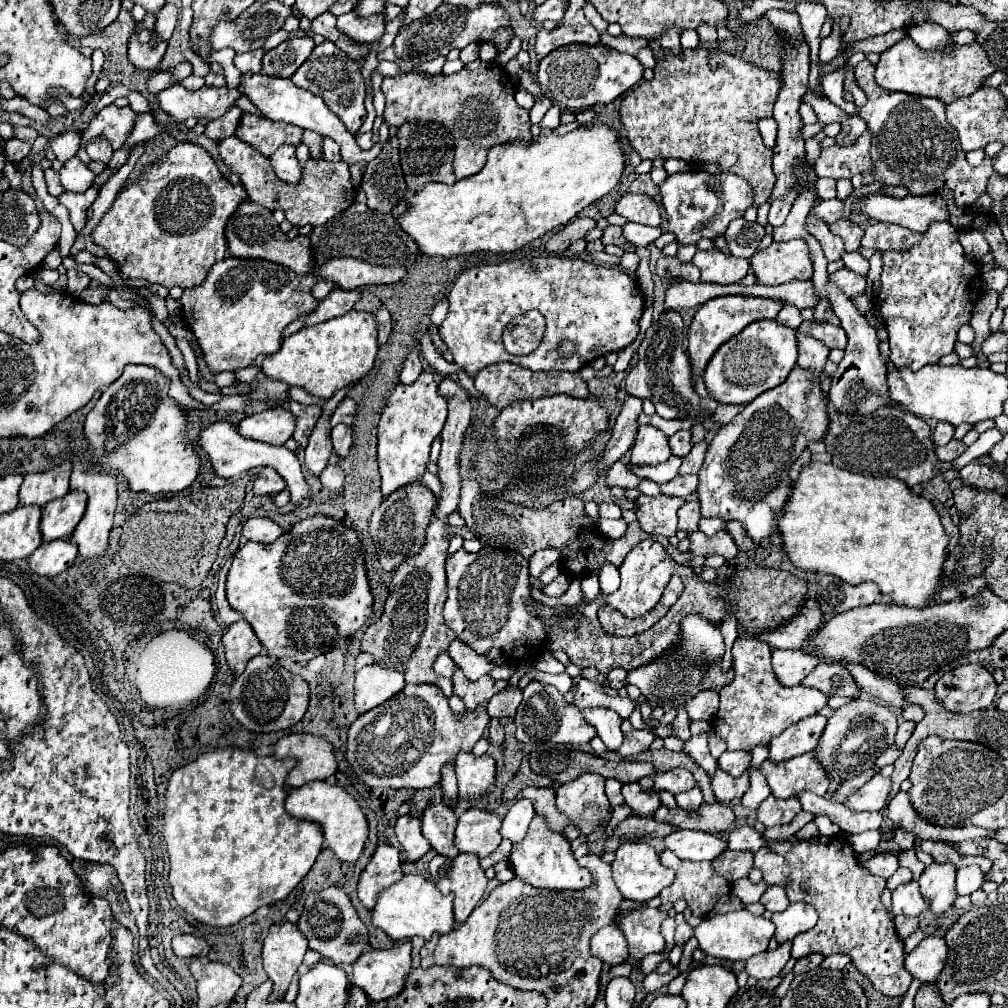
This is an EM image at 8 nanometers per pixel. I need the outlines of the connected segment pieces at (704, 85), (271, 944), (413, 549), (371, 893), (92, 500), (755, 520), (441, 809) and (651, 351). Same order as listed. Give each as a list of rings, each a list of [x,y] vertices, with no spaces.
[[[702,47],[682,53],[682,57],[674,57],[664,49],[664,57],[658,59],[654,67],[654,79],[642,81],[640,87],[626,93],[620,107],[620,121],[630,145],[642,159],[650,161],[656,157],[674,157],[684,159],[686,163],[718,163],[722,171],[736,173],[754,187],[756,207],[760,207],[772,195],[776,175],[772,169],[773,150],[762,143],[758,121],[762,117],[772,117],[772,105],[780,91],[780,75],[746,63],[730,53]]]
[[[276,923],[270,927],[270,933],[264,939],[264,971],[274,983],[270,1001],[280,1001],[286,995],[286,989],[300,967],[304,953],[308,951],[308,939],[300,933],[294,923]]]
[[[414,481],[412,485],[404,485],[402,489],[396,489],[374,511],[368,531],[370,531],[372,539],[376,541],[378,561],[384,571],[396,569],[406,557],[420,551],[420,547],[424,545],[424,535],[426,535],[432,511],[436,507],[436,501],[438,499],[432,495],[432,491],[428,487]]]
[[[380,843],[376,847],[374,857],[370,859],[368,867],[364,869],[360,883],[358,883],[358,899],[366,909],[374,909],[376,897],[388,885],[394,885],[402,877],[400,869],[400,853],[398,849]]]
[[[74,455],[74,469],[70,477],[70,487],[72,489],[82,489],[88,495],[88,505],[84,511],[82,521],[72,533],[72,541],[80,549],[80,559],[92,559],[98,557],[106,551],[108,547],[108,533],[112,529],[112,517],[116,511],[116,475],[112,473],[90,473],[86,465],[82,463],[82,455]]]
[[[796,365],[782,385],[758,395],[752,403],[744,407],[740,415],[736,415],[726,427],[722,427],[710,441],[704,465],[698,473],[700,477],[698,497],[702,515],[718,517],[724,521],[728,519],[740,521],[754,543],[760,543],[772,533],[778,533],[776,521],[784,509],[792,485],[788,469],[798,459],[798,455],[808,447],[808,443],[822,441],[826,431],[828,431],[828,405],[822,401],[820,381],[816,381],[816,373],[808,373],[808,369],[800,369]]]
[[[436,801],[422,813],[422,835],[440,855],[456,857],[460,853],[454,845],[456,821],[454,807],[448,801]]]
[[[666,311],[660,313],[652,325],[646,331],[646,337],[638,349],[640,361],[634,369],[628,371],[624,379],[624,387],[628,395],[650,399],[656,407],[656,413],[664,419],[690,419],[692,425],[702,425],[706,431],[718,431],[720,425],[712,421],[712,413],[702,411],[700,397],[694,391],[692,383],[692,367],[688,361],[688,355],[682,349],[682,337],[684,337],[684,323],[678,311]]]

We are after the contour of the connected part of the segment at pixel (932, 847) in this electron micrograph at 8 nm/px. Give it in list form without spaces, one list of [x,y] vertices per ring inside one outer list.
[[[922,841],[922,851],[930,853],[934,857],[934,861],[944,861],[944,863],[954,863],[956,867],[964,867],[964,865],[980,865],[982,873],[988,875],[988,871],[992,869],[992,861],[988,861],[986,857],[980,855],[962,855],[958,853],[958,849],[954,847],[954,843],[936,843],[936,841]]]

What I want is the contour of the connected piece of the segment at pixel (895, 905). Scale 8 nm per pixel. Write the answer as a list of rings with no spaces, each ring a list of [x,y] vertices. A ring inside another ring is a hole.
[[[916,881],[900,885],[892,893],[892,913],[894,915],[900,915],[900,913],[920,915],[926,909],[928,909],[928,901],[924,901],[924,897],[920,895],[920,889],[918,889]]]

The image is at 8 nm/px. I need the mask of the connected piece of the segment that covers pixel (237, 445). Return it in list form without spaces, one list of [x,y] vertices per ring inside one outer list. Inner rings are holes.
[[[214,423],[214,425],[208,425],[202,435],[200,435],[200,447],[210,455],[210,461],[212,461],[212,467],[214,471],[228,479],[228,477],[234,477],[238,473],[244,473],[248,469],[254,469],[254,467],[274,467],[282,477],[284,481],[288,483],[288,489],[292,493],[290,501],[292,503],[302,503],[310,497],[310,487],[302,475],[302,469],[300,469],[300,463],[296,459],[296,455],[292,451],[288,451],[286,447],[276,447],[276,445],[268,445],[268,443],[260,443],[260,441],[252,441],[252,439],[244,439],[240,437],[240,433],[236,431],[236,427],[232,423]]]

